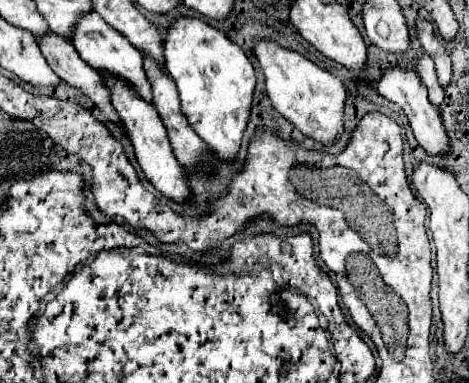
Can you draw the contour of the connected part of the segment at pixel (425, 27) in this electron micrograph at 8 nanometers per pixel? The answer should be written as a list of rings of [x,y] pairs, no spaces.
[[[418,19],[416,21],[416,29],[418,29],[418,39],[424,47],[424,51],[434,59],[436,63],[436,71],[438,71],[438,81],[442,87],[450,85],[452,81],[452,63],[450,63],[450,55],[448,51],[442,47],[438,33],[434,29],[434,25],[430,21]]]

